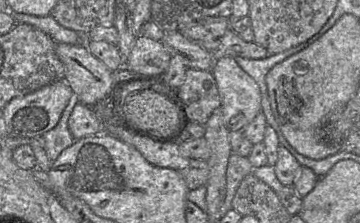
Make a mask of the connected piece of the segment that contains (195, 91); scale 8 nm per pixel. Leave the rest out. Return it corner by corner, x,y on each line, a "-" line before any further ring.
188,68
183,83
176,88
165,89
183,118
205,125
213,111
220,107
221,99
211,71

